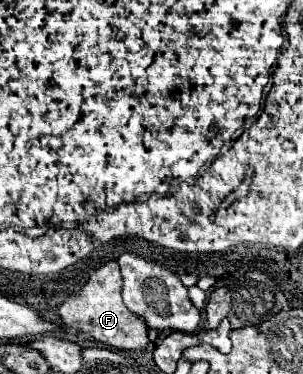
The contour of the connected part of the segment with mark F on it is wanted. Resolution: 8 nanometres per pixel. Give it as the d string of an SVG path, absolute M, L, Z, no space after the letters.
M116 260L98 268L80 292L70 296L60 306L60 318L68 328L78 328L80 332L90 334L92 340L108 344L110 348L116 348L116 350L140 350L140 348L146 348L148 344L148 326L144 318L140 318L138 314L132 314L122 302L120 266Z

